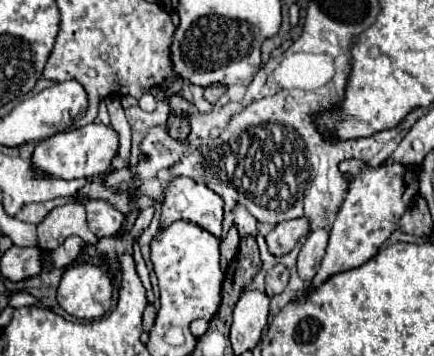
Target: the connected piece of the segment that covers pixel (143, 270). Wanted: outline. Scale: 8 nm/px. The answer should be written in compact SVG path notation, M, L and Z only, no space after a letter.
M135 241L133 243L133 259L136 264L137 273L147 291L147 300L149 304L153 304L154 302L154 295L151 287L149 271L146 267L145 261L141 255L141 251L138 245L138 242Z

